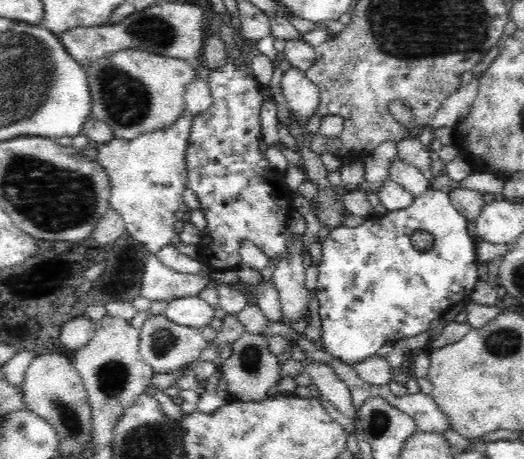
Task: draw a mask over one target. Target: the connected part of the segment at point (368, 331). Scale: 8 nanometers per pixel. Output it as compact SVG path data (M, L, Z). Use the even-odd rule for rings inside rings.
M432 188L423 196L414 199L413 204L405 209L399 209L393 212L388 212L382 215L372 215L366 217L365 221L357 227L339 226L331 229L325 240L322 242L322 256L318 263L318 284L317 298L319 304L319 316L321 316L321 332L322 348L328 351L331 355L338 357L339 360L347 363L347 365L358 364L365 361L367 358L375 356L375 353L383 347L383 345L392 342L398 342L401 339L409 339L429 329L431 321L443 318L444 315L459 301L466 301L479 285L477 277L477 266L479 264L478 255L476 252L476 244L473 238L467 232L468 219L461 214L450 201L450 196L443 191L437 191ZM415 231L428 231L434 238L433 248L429 251L421 251L415 249L411 244L411 235Z

